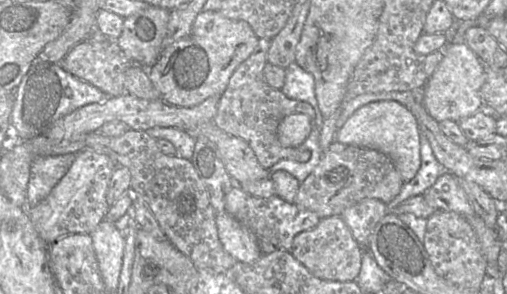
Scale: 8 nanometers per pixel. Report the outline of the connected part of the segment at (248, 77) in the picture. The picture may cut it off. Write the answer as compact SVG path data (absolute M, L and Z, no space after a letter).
M260 38L252 54L235 69L220 96L217 113L213 118L213 123L218 128L243 139L254 151L260 165L267 170L282 159L297 162L307 162L310 159L309 150L299 152L295 147L283 147L277 137L277 129L281 120L292 113L308 115L313 125L315 118L314 108L309 103L290 99L265 81L264 68L270 45L271 39Z

